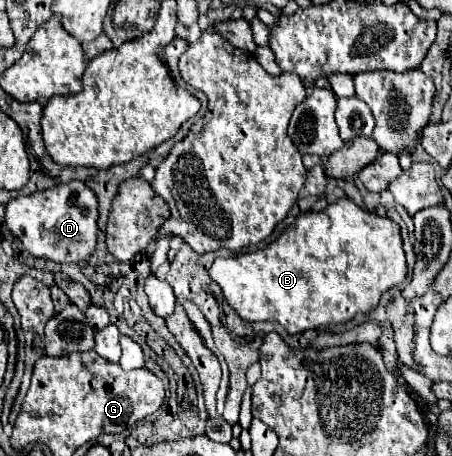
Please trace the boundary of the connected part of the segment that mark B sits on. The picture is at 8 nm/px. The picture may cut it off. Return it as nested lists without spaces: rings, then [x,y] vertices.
[[[349,197],[327,205],[323,211],[301,213],[277,241],[253,253],[243,253],[231,259],[215,259],[209,275],[223,289],[229,305],[245,321],[277,321],[287,333],[303,333],[307,329],[339,325],[351,321],[359,311],[369,313],[377,307],[381,295],[403,283],[407,275],[403,241],[399,225],[389,217],[379,217],[361,209]]]

